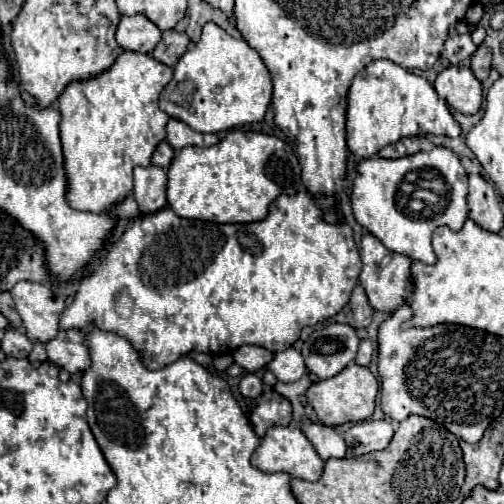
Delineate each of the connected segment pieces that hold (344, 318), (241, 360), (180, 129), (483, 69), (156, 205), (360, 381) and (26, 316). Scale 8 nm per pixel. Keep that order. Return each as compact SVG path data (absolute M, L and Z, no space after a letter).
M358 284L358 286L352 290L350 302L332 318L332 322L350 324L350 326L354 326L356 330L360 330L360 328L368 328L368 326L370 326L372 314L374 314L374 310L372 310L372 306L368 304L366 292L364 292L364 288Z
M240 346L232 356L234 356L234 362L240 364L246 372L258 372L270 364L274 354L260 346Z
M170 120L168 122L168 128L166 128L168 136L166 136L166 142L178 152L186 146L206 146L210 147L219 142L219 138L216 134L200 134L200 132L194 132L190 126L186 126L184 122L180 120Z
M480 46L474 54L472 54L472 72L478 80L486 80L488 78L488 72L490 72L490 60L492 60L492 54L486 46Z
M158 166L134 168L134 196L142 214L152 214L166 208L166 170Z
M352 362L340 374L332 376L328 380L314 382L308 388L306 396L308 396L308 402L314 408L316 418L322 424L326 424L326 426L340 426L340 424L348 424L348 422L354 422L356 424L356 422L368 420L374 414L378 390L380 390L380 384L378 384L376 376L366 366L360 366L360 364L354 364Z
M18 282L10 294L24 322L26 336L32 342L50 342L60 330L58 320L66 308L66 298L60 288L38 282Z

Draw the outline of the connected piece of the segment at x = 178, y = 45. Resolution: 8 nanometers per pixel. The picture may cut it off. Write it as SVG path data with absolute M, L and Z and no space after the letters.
M168 30L162 34L160 44L152 50L152 56L154 56L154 60L172 68L180 60L180 56L188 50L188 46L190 46L190 38L186 34Z

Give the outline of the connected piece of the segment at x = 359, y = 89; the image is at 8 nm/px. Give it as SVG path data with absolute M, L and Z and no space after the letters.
M376 60L354 78L348 92L346 112L346 142L350 152L360 158L372 158L384 146L398 142L400 138L426 134L450 138L462 134L462 126L452 118L448 104L438 98L426 78L412 74L390 60Z

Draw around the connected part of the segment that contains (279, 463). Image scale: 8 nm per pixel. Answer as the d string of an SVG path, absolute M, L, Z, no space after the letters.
M272 426L266 432L266 436L262 438L258 450L254 452L252 466L256 466L258 470L262 470L266 474L286 472L290 476L310 480L310 482L320 480L322 472L324 472L324 460L318 456L314 446L310 444L310 440L304 436L304 432L298 426L286 426L286 428L284 426Z

